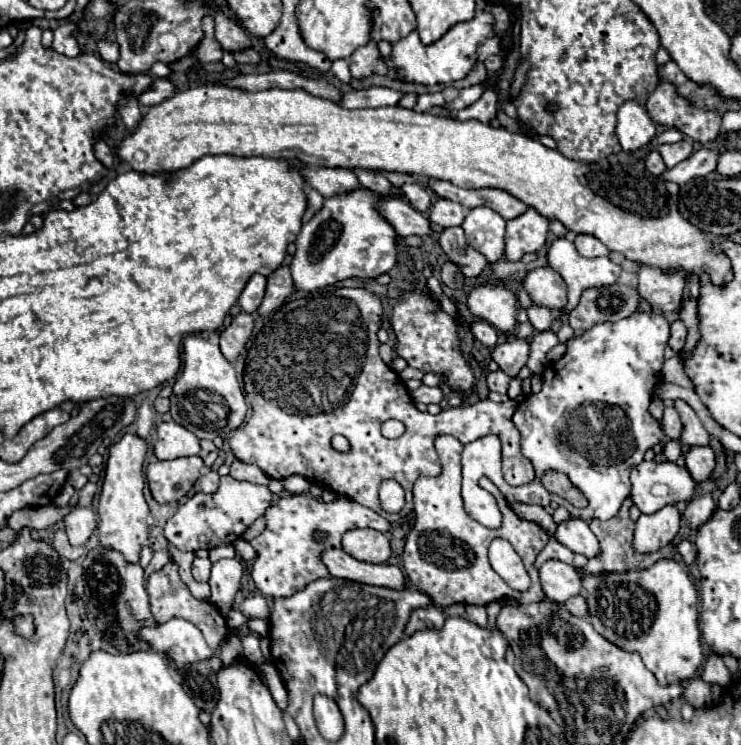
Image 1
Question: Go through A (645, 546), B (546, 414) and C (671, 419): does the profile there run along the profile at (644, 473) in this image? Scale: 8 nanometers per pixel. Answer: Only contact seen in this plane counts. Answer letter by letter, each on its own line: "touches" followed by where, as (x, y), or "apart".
A: touches (660, 508)
B: touches (629, 477)
C: apart

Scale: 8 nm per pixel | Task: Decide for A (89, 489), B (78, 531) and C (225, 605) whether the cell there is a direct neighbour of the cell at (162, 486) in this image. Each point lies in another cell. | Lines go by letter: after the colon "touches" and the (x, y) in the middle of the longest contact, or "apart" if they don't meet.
A: apart
B: apart
C: apart

